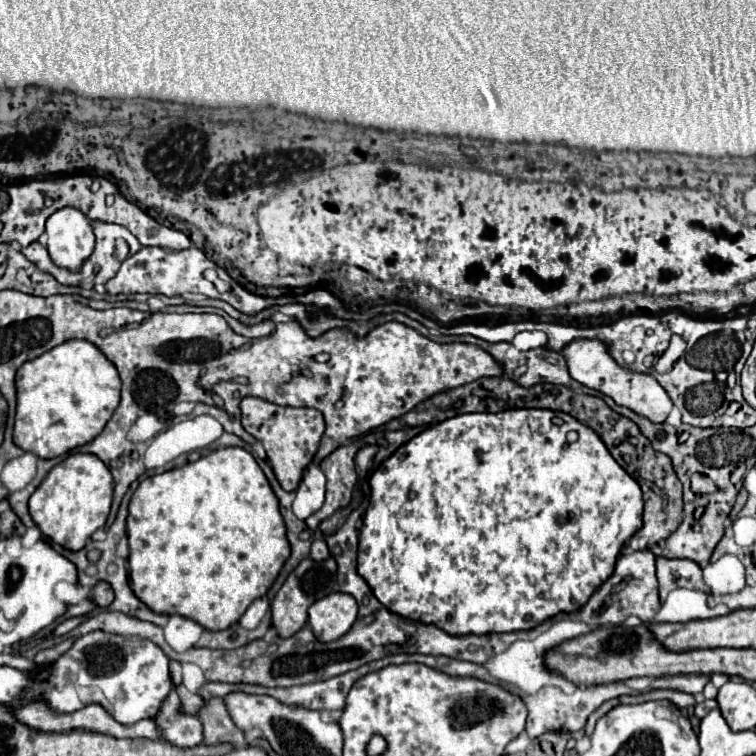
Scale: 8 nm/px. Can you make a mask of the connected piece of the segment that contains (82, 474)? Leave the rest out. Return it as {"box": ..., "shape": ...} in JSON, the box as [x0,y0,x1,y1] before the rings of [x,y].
{"box":[28,453,114,551],"shape":[[[76,453],[58,463],[44,477],[40,487],[32,493],[28,507],[44,537],[62,545],[64,549],[80,551],[86,547],[92,533],[104,527],[112,505],[112,491],[114,483],[108,467],[96,459],[96,455]]]}

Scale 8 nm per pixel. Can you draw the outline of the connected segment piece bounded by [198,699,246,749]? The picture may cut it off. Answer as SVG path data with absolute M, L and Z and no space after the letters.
M210 699L208 705L198 713L198 717L204 723L206 745L232 743L234 749L246 747L244 733L232 723L226 703L222 699Z

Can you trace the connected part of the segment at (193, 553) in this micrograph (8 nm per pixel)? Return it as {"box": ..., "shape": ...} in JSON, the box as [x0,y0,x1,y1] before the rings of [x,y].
{"box":[126,447,290,631],"shape":[[[240,447],[216,449],[194,463],[146,477],[130,499],[126,533],[130,541],[128,571],[134,595],[158,615],[182,615],[208,631],[238,623],[250,603],[264,597],[290,557],[278,499],[256,459]]]}

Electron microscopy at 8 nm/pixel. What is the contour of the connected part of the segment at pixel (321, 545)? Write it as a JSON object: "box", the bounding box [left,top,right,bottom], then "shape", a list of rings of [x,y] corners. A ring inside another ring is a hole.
{"box":[310,541,330,563],"shape":[[[314,541],[312,543],[312,551],[310,551],[310,557],[316,561],[316,563],[322,563],[322,561],[326,561],[328,557],[330,557],[330,553],[328,553],[328,547],[326,547],[326,541]]]}

